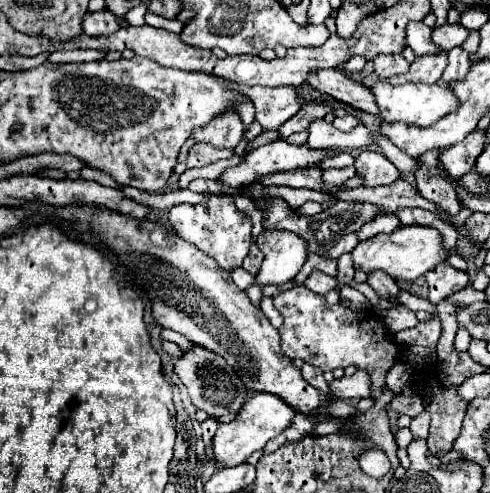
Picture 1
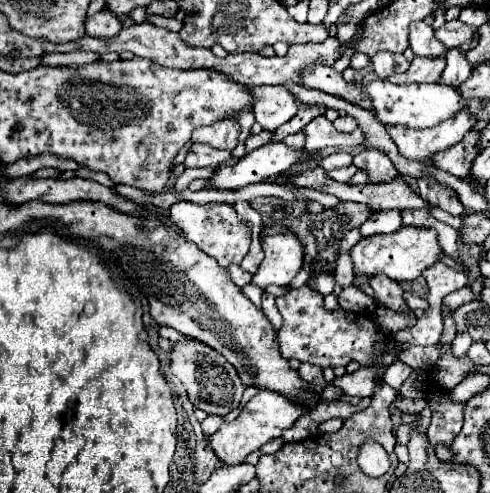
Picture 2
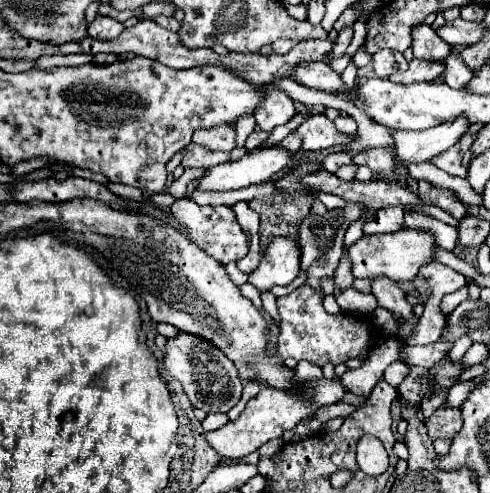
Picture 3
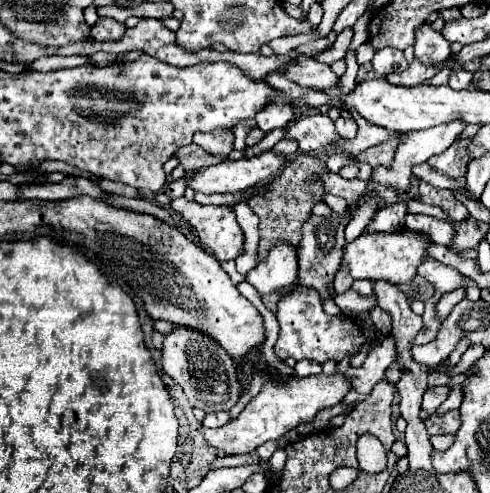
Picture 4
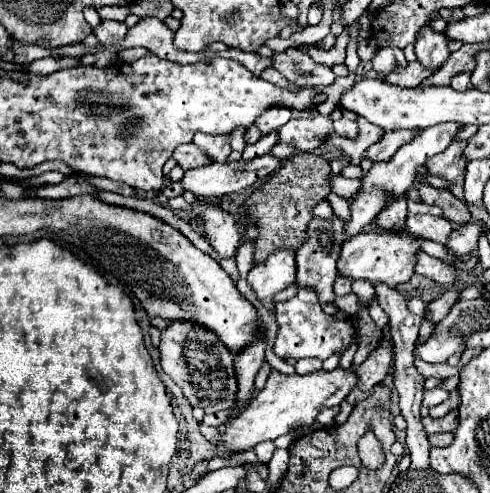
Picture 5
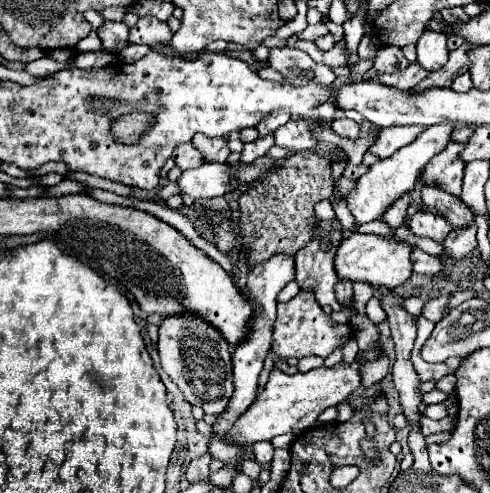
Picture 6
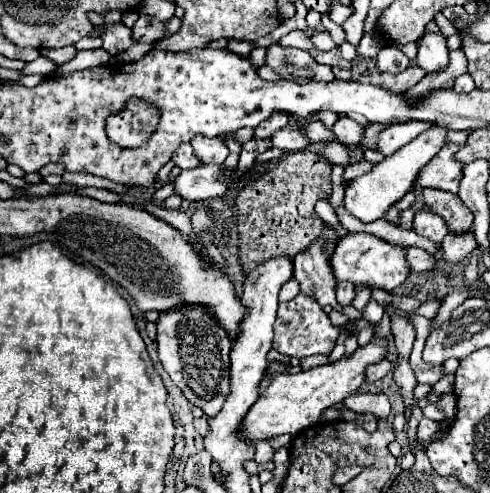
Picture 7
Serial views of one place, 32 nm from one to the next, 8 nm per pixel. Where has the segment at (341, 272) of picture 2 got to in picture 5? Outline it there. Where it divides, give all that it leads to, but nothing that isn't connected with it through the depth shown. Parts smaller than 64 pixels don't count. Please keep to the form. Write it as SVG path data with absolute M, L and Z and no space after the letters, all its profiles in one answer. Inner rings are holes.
M338 274L336 276L336 282L334 282L334 294L336 296L344 296L344 294L350 294L350 288L352 286L352 280L348 278L348 276L344 276L344 274Z

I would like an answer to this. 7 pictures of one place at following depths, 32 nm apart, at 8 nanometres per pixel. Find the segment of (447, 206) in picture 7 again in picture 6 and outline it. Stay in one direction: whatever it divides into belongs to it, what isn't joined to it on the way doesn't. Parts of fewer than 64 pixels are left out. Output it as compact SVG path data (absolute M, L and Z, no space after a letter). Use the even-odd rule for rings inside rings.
M422 186L422 200L426 206L440 208L440 214L452 224L452 228L464 228L474 222L472 210L454 194L434 186Z

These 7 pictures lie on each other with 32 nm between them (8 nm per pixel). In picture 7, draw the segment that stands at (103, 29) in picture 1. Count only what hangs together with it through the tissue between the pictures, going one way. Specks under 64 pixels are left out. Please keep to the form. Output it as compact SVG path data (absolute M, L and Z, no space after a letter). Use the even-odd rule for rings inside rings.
M116 22L116 24L108 24L102 32L102 42L104 42L104 50L110 52L110 54L120 54L124 52L126 48L130 48L134 42L132 42L132 30L126 28L122 22Z

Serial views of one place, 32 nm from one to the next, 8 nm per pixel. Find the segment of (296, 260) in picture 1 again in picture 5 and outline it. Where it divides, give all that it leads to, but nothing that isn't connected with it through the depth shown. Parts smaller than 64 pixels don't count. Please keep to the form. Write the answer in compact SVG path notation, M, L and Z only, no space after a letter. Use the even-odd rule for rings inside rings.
M280 248L276 252L272 252L264 262L256 264L248 276L246 276L248 284L254 288L254 292L258 294L260 302L270 310L272 310L272 296L280 290L284 290L286 286L296 282L296 258L294 252L288 248Z

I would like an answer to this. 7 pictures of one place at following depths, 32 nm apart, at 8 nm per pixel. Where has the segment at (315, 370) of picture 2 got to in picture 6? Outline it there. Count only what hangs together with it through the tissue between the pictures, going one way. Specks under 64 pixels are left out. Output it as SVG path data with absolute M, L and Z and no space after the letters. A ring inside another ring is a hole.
M310 356L310 358L302 358L300 362L298 362L298 370L300 372L308 372L308 370L316 370L316 368L320 368L324 364L324 360L322 358L318 358L318 356Z

